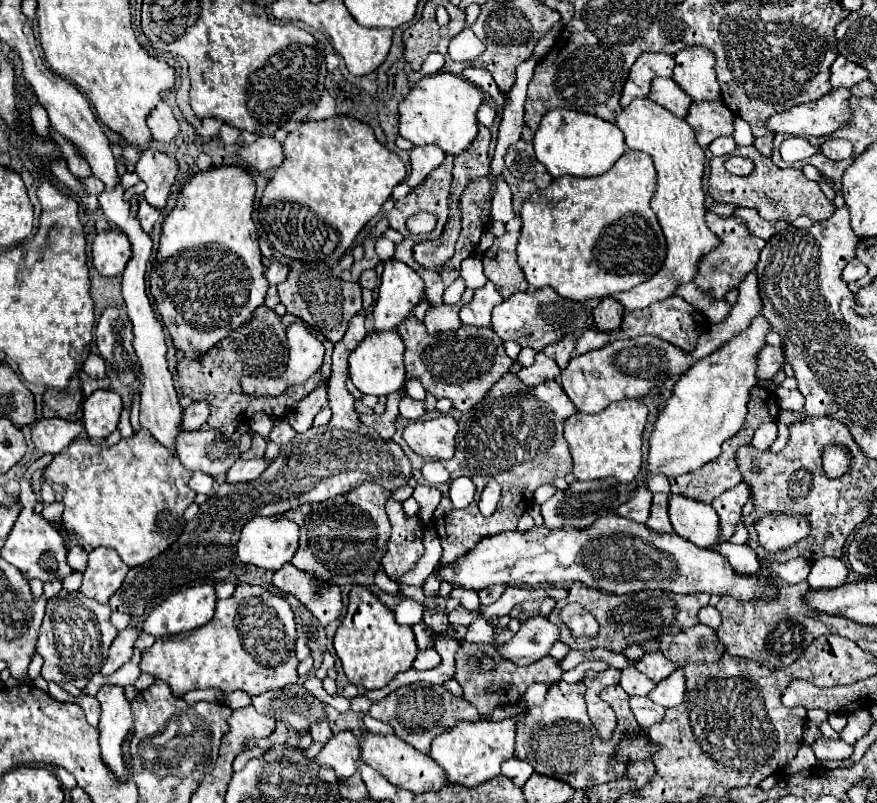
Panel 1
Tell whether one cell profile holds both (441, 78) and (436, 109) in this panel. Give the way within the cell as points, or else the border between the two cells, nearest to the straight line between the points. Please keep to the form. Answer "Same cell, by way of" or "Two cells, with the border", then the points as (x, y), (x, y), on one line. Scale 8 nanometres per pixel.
Same cell, by way of (442, 95)

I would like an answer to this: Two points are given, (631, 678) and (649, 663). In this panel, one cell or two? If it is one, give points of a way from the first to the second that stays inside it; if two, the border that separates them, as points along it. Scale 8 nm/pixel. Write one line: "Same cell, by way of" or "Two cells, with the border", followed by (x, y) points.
Two cells, with the border (632, 663), (640, 672), (643, 672), (650, 680), (653, 680), (655, 683)

